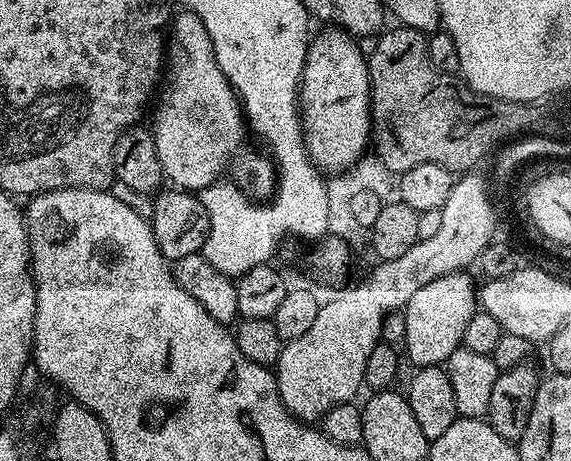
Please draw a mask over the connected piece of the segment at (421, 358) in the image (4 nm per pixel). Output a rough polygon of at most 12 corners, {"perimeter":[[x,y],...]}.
{"perimeter":[[467,271],[426,282],[402,309],[412,366],[443,365],[478,310]]}

